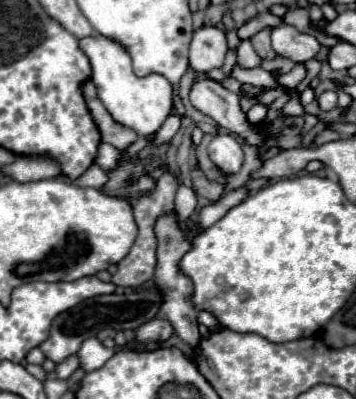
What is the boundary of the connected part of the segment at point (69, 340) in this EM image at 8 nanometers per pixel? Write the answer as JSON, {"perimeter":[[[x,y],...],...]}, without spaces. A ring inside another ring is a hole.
{"perimeter":[[[156,285],[150,287],[140,287],[140,289],[128,289],[130,293],[112,293],[112,295],[98,295],[92,299],[82,301],[80,305],[60,313],[50,329],[48,341],[40,345],[42,353],[52,359],[56,365],[64,363],[68,357],[76,355],[82,341],[88,337],[96,337],[102,329],[114,329],[114,331],[128,331],[128,329],[138,329],[140,325],[156,319],[160,315],[160,289]]]}

